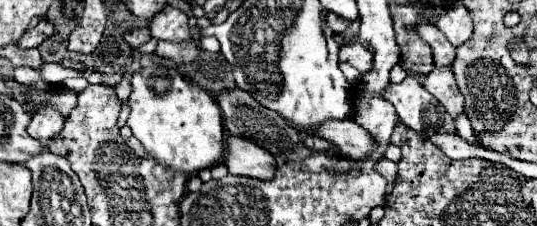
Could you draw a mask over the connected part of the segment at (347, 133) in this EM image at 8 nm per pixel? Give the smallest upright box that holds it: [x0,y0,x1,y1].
[308,119,374,159]

